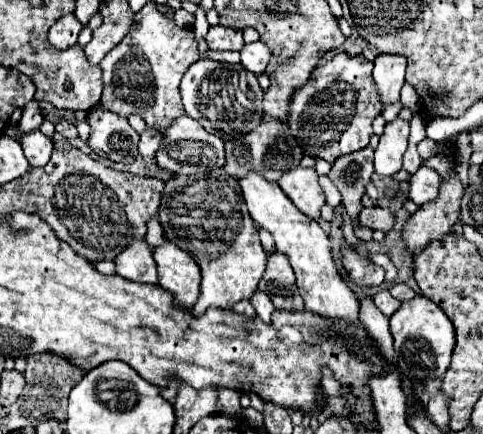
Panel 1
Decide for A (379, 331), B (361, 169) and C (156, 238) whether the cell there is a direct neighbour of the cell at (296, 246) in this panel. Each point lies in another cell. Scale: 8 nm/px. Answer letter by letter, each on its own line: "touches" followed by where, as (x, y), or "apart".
A: touches (359, 310)
B: apart
C: apart

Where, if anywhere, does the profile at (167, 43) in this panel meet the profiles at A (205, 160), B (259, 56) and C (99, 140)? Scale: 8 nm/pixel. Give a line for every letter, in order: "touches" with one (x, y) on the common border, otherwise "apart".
A: touches (171, 121)
B: apart
C: touches (111, 111)

